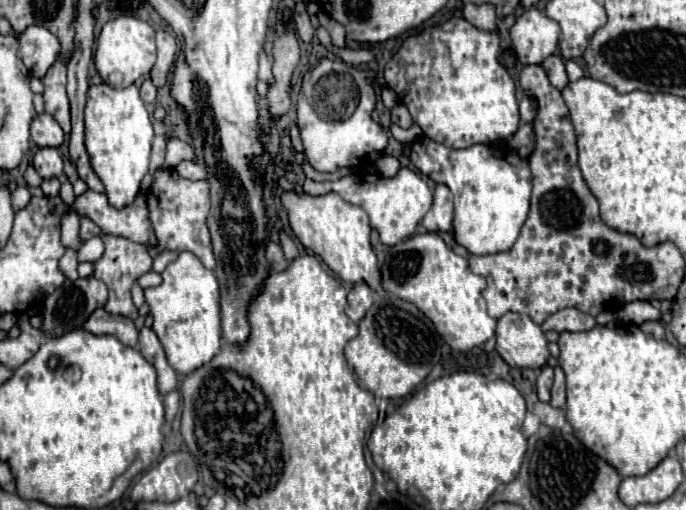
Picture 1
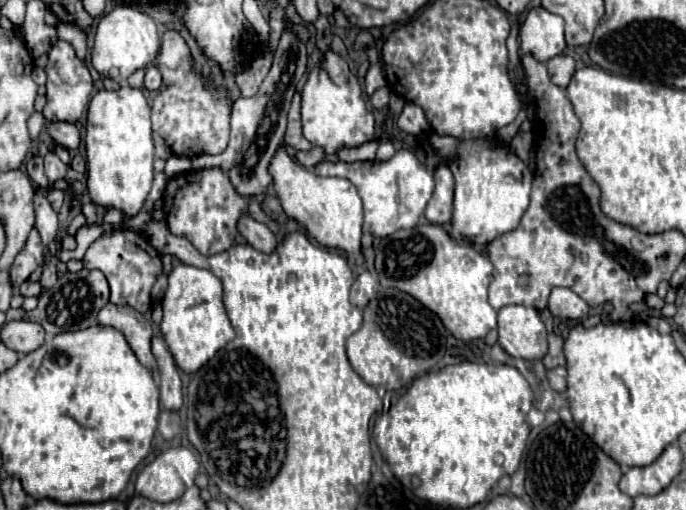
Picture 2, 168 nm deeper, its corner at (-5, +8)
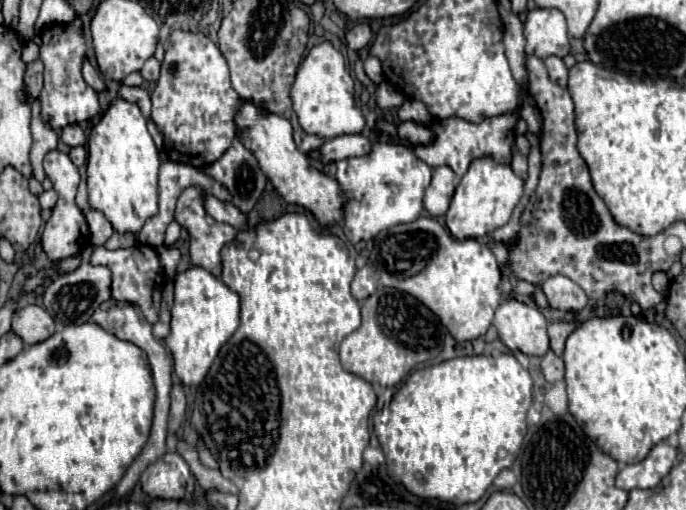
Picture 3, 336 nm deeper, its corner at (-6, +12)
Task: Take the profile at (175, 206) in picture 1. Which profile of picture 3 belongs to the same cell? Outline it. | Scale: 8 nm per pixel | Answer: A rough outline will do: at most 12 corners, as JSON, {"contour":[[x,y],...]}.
{"contour":[[186,188],[174,220],[190,234],[190,260],[220,274],[236,230],[204,212],[204,190]]}

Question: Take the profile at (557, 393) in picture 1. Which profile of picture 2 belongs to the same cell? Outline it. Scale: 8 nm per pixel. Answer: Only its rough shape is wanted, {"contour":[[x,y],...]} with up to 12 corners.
{"contour":[[547,370],[547,380],[555,392],[565,392],[567,370]]}

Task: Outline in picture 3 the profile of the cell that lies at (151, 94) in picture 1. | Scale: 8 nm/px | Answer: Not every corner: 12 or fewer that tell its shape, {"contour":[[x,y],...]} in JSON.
{"contour":[[146,60],[140,74],[148,82],[156,82],[160,76],[160,62]]}

